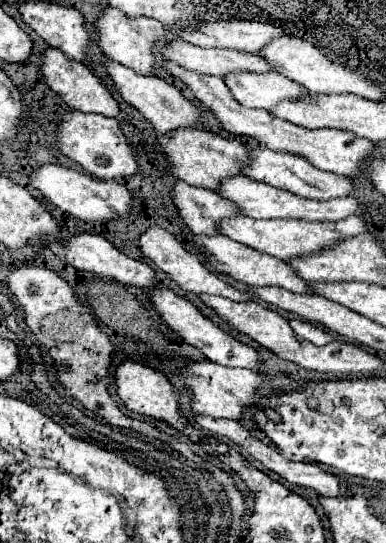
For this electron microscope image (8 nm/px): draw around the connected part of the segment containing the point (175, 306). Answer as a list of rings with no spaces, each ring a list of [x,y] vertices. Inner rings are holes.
[[[156,287],[150,293],[150,301],[154,303],[154,309],[162,315],[162,321],[174,329],[186,343],[192,343],[200,349],[200,353],[210,359],[212,363],[224,365],[224,367],[246,367],[246,369],[258,369],[260,367],[260,359],[258,359],[258,349],[252,345],[246,345],[238,339],[234,339],[228,331],[224,331],[218,323],[210,321],[192,301],[188,301],[186,297],[180,297],[176,293],[172,293],[170,289],[162,289]]]

